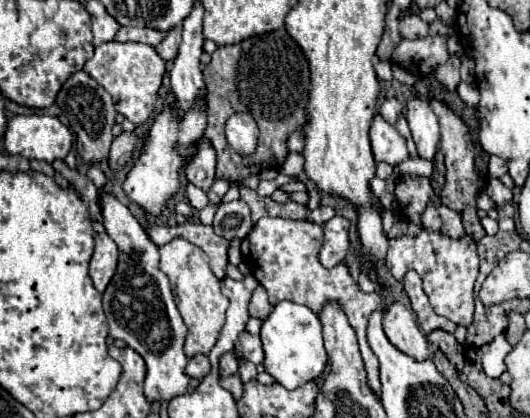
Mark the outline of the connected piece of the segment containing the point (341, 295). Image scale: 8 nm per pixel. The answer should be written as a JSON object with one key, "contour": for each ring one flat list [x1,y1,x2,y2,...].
{"contour":[[260,217,252,231,242,239,242,259,250,267,252,275,258,279,258,283,268,291,270,305,276,305,284,299,300,303,310,307,314,313,320,313,324,303,330,299,336,299,342,309,346,311,348,319,352,321,352,327,356,329,362,359,368,371,368,383,374,393,380,395,380,371,378,371,378,359,372,355,372,349,368,347,364,335,368,325,368,315,372,311,382,307,382,301,378,293,364,293,354,277,348,271,348,263,342,261,332,269,326,269,320,259,318,251,324,241,324,225,316,225,310,221,294,221,294,219,282,219,282,217]]}

